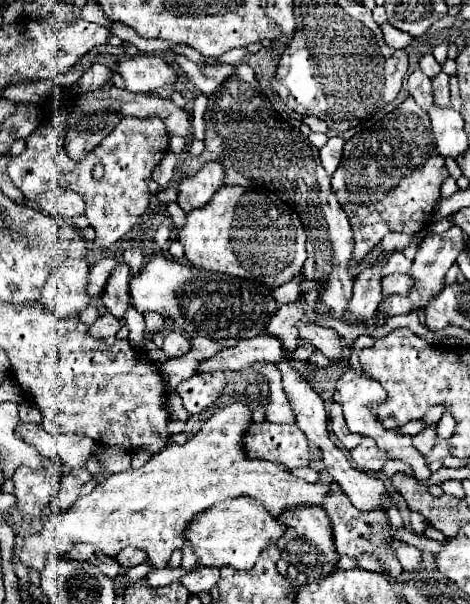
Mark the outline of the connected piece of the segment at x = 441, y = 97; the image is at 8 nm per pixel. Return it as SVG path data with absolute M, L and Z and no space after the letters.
M439 73L433 79L433 95L435 95L435 103L439 107L451 107L451 99L449 99L449 75L447 73Z

